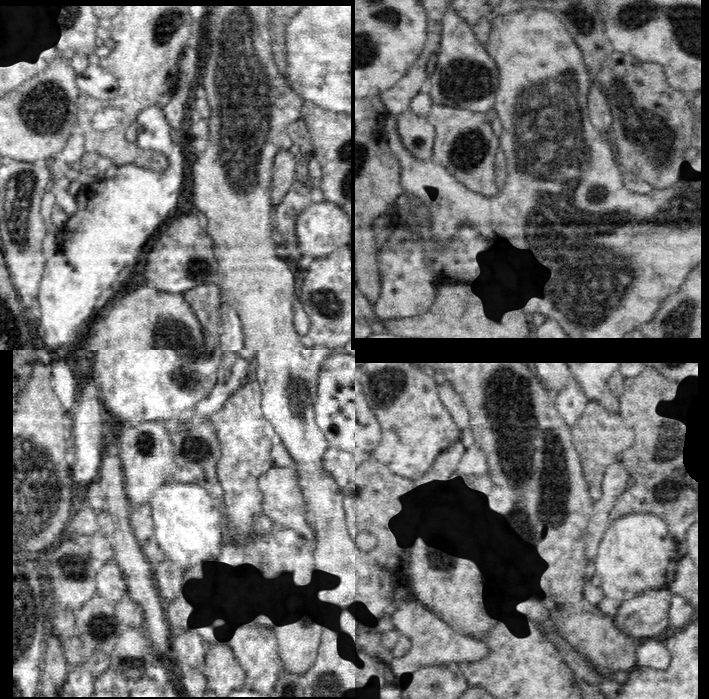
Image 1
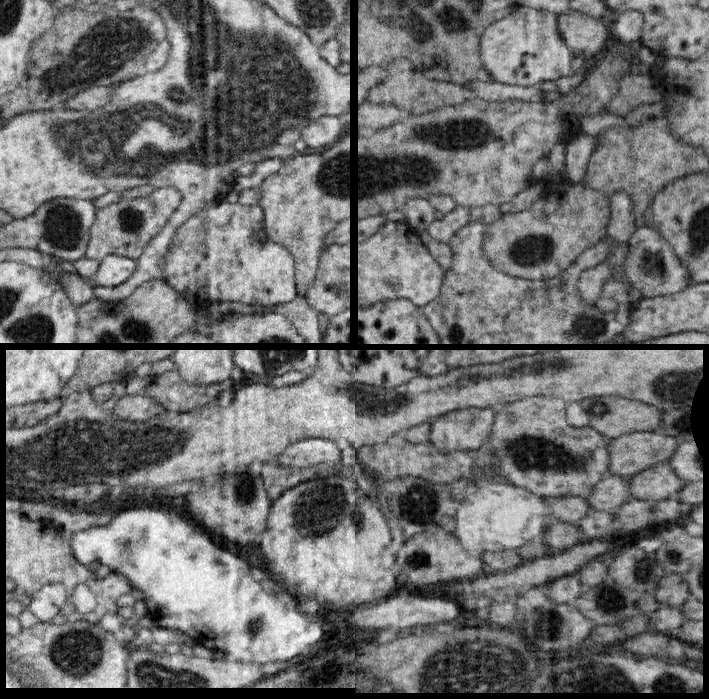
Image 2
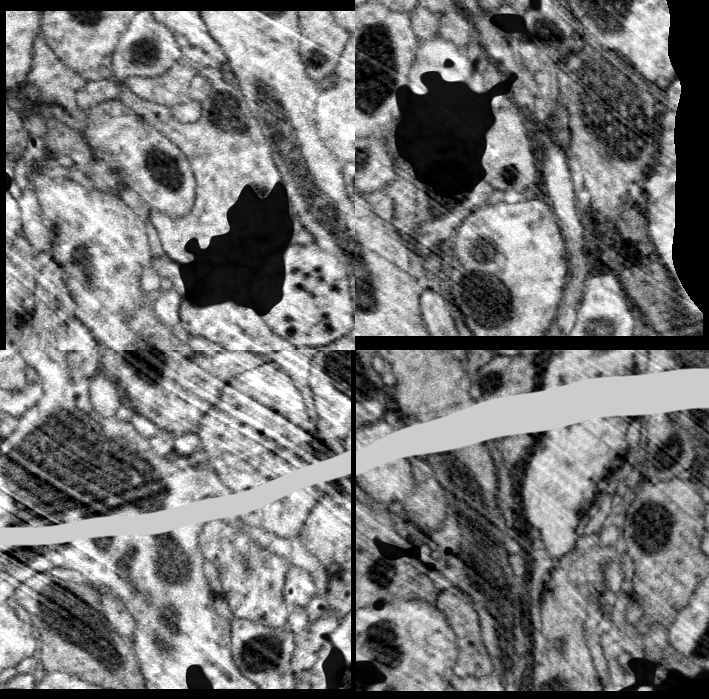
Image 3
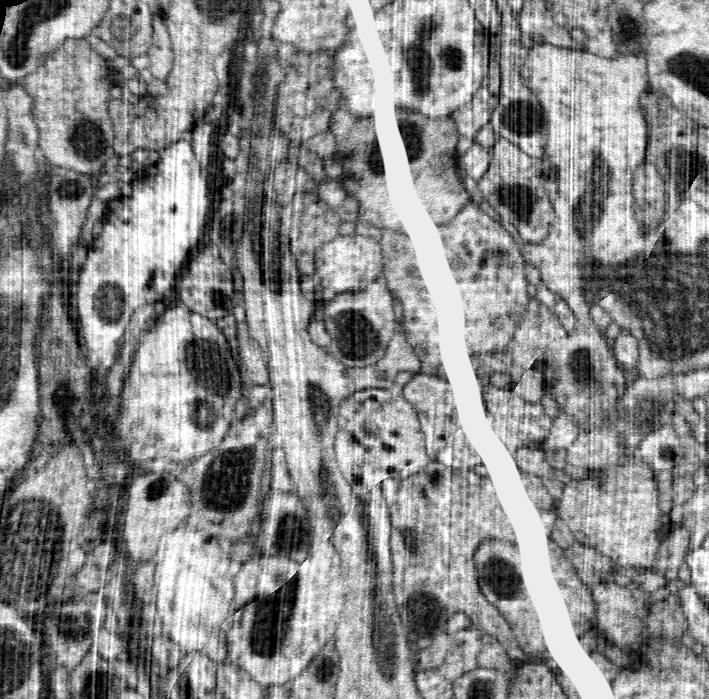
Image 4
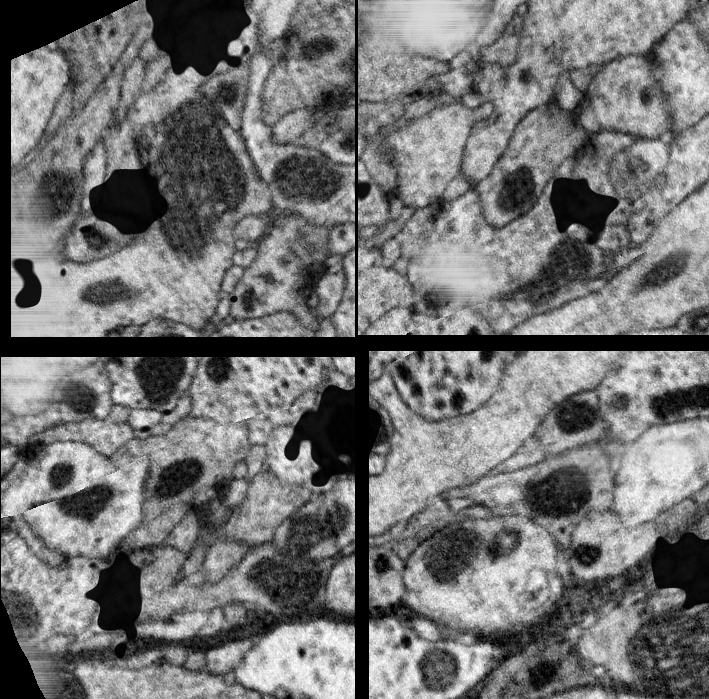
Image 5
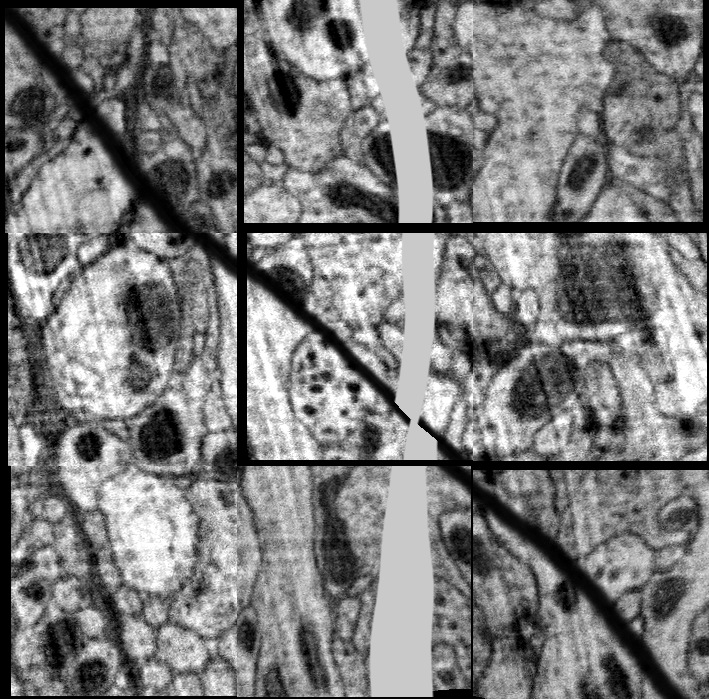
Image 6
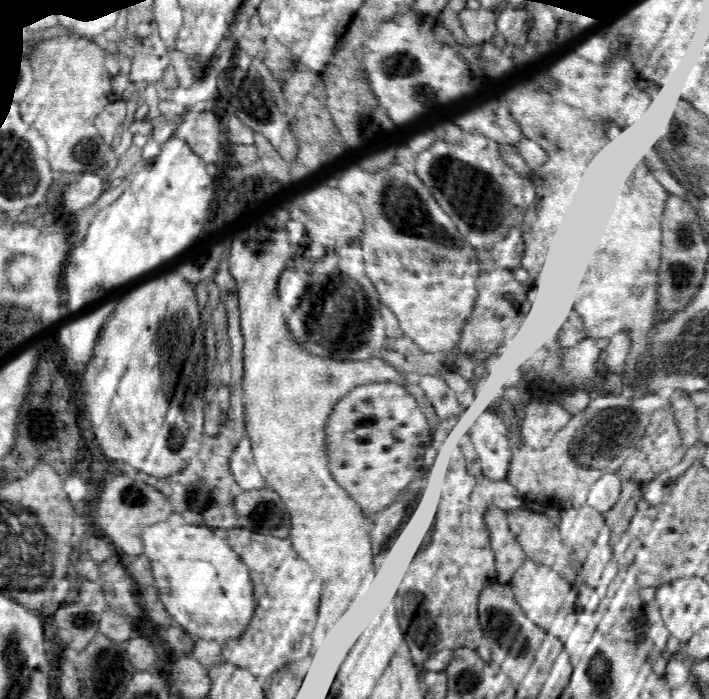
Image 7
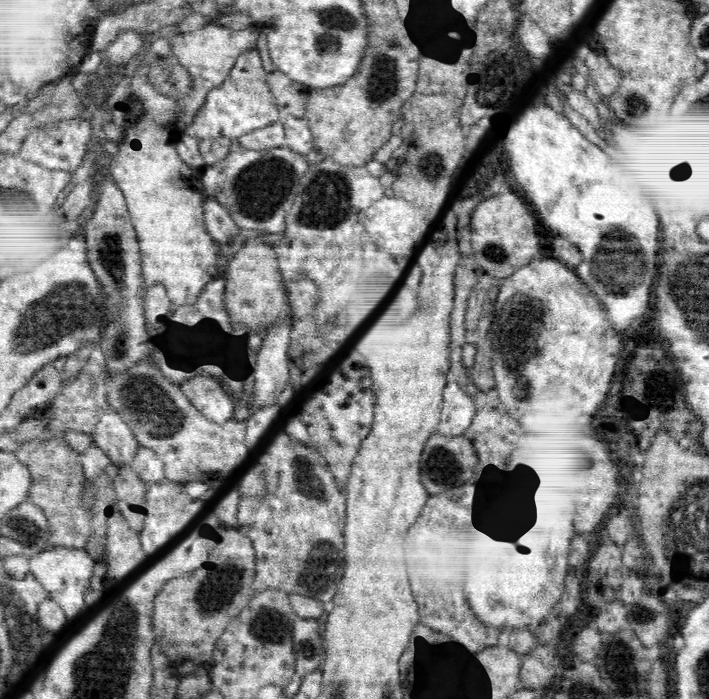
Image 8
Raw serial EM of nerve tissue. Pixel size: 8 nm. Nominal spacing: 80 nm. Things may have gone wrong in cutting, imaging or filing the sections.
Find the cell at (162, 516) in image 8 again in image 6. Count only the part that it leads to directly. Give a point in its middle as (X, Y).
(524, 479)

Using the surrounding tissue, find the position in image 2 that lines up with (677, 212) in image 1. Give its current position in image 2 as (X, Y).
(190, 14)

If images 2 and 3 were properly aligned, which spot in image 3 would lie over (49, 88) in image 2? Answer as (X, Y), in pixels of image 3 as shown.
(122, 668)

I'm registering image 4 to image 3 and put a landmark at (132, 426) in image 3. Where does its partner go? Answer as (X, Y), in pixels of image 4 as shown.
(607, 318)

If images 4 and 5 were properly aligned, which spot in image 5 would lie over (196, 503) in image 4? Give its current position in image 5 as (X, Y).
(587, 510)

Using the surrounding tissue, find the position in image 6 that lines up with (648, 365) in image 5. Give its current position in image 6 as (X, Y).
(244, 547)

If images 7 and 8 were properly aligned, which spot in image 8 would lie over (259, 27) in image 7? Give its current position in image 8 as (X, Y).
(486, 12)

